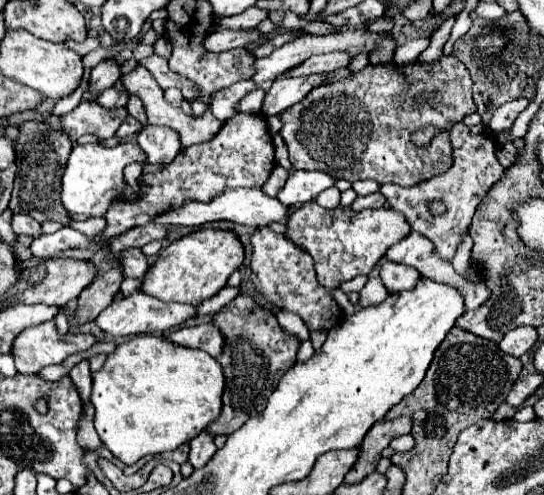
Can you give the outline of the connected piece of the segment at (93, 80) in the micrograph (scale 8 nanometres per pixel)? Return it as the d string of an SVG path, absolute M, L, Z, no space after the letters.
M107 59L103 63L99 63L89 77L89 93L103 93L105 89L113 87L119 81L121 73L119 73L119 65L115 59Z

